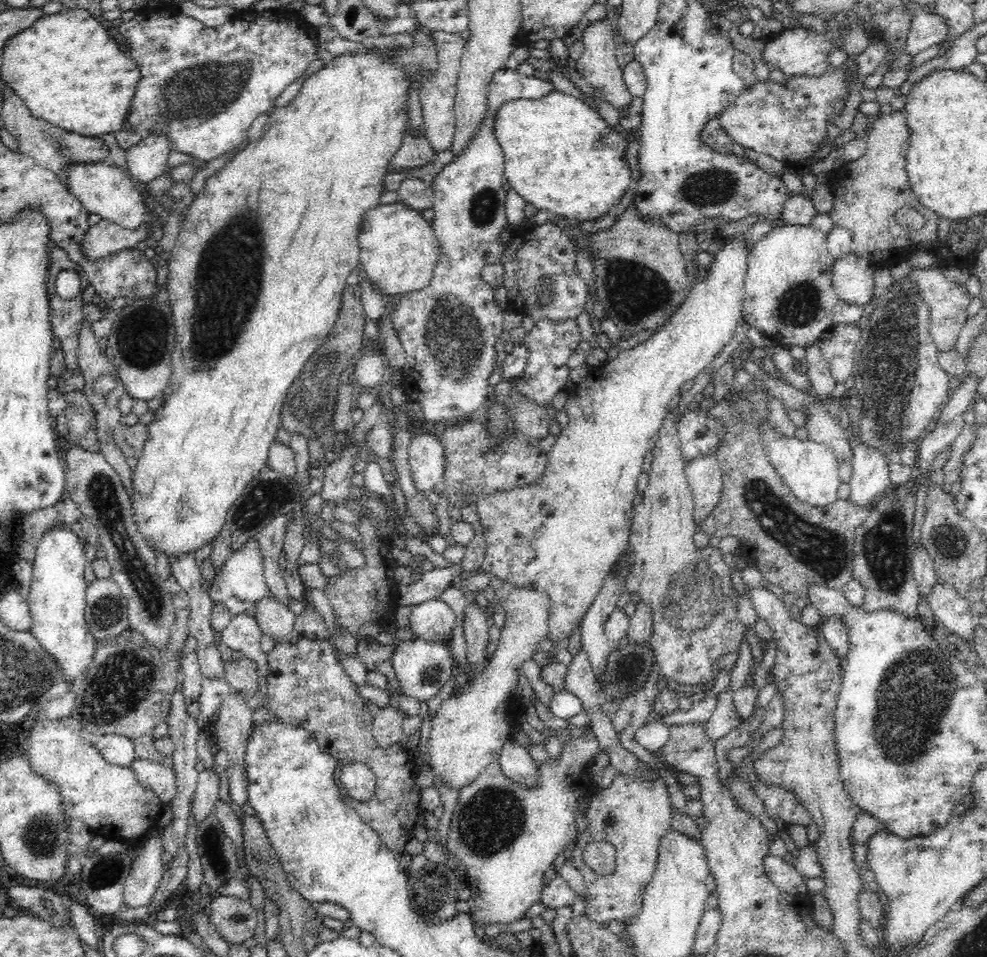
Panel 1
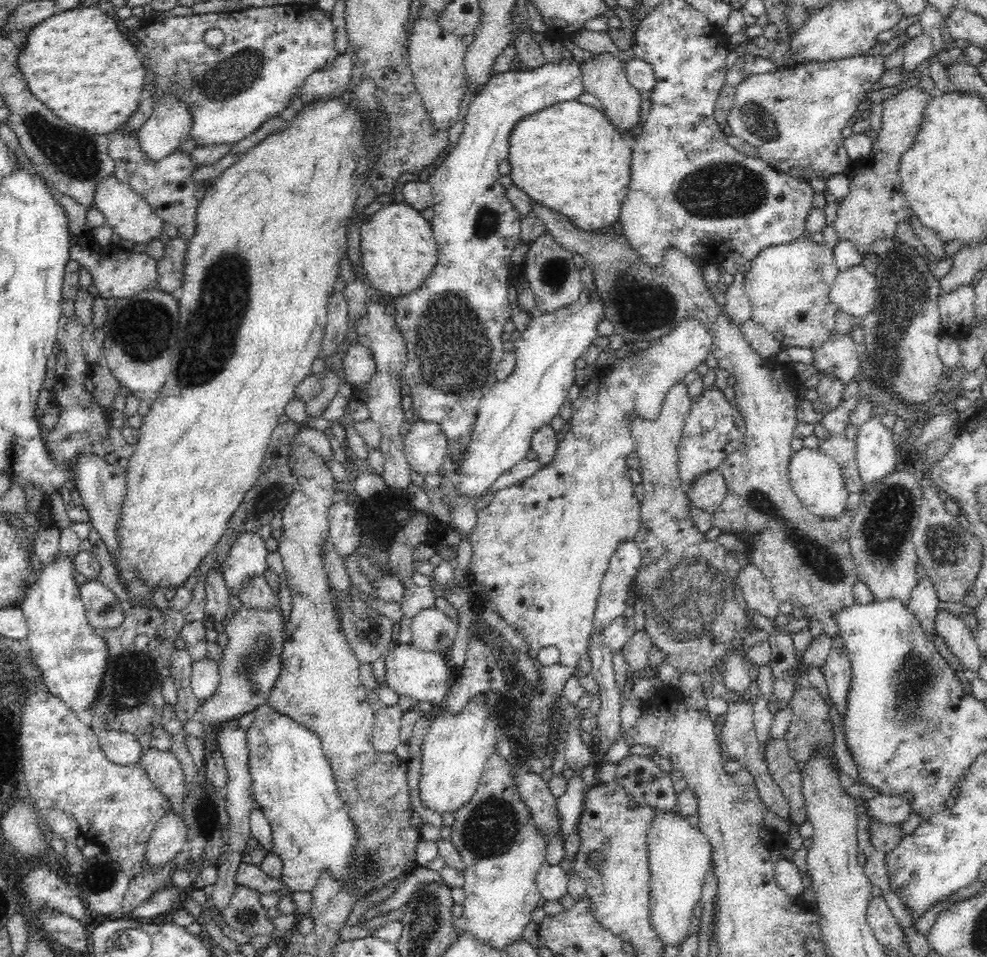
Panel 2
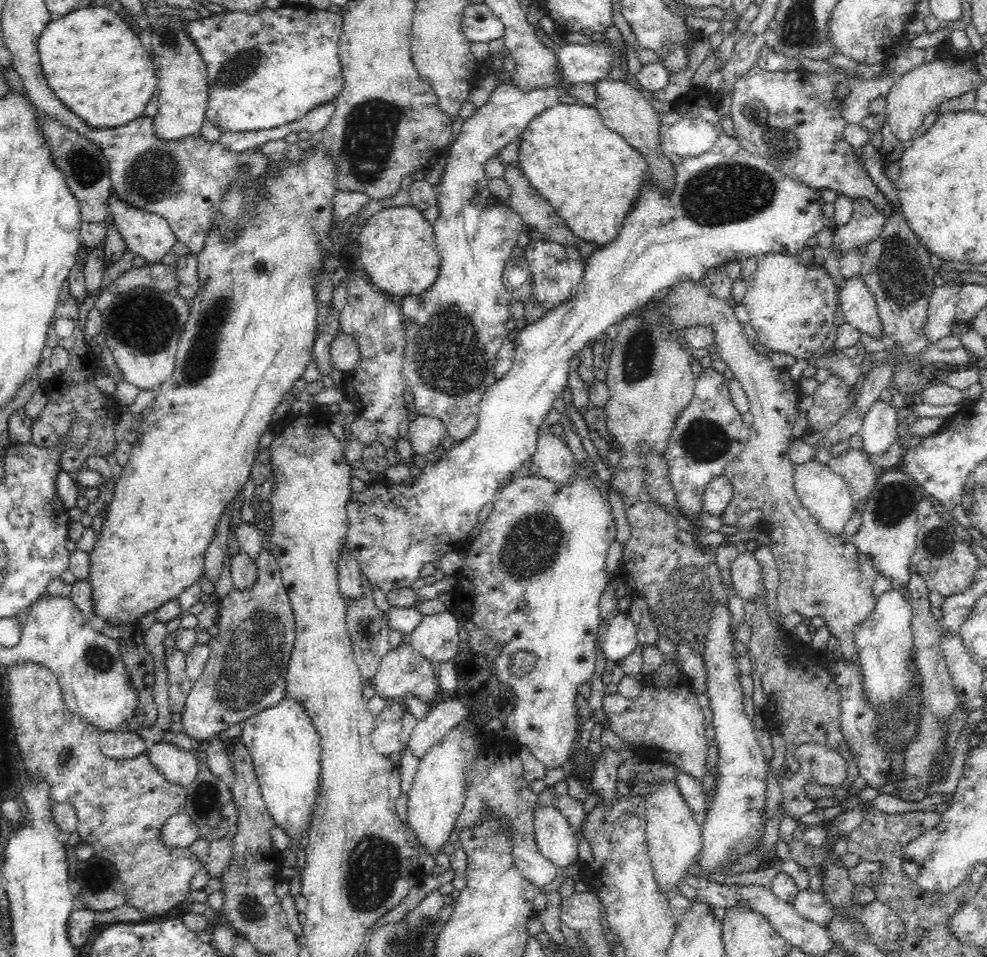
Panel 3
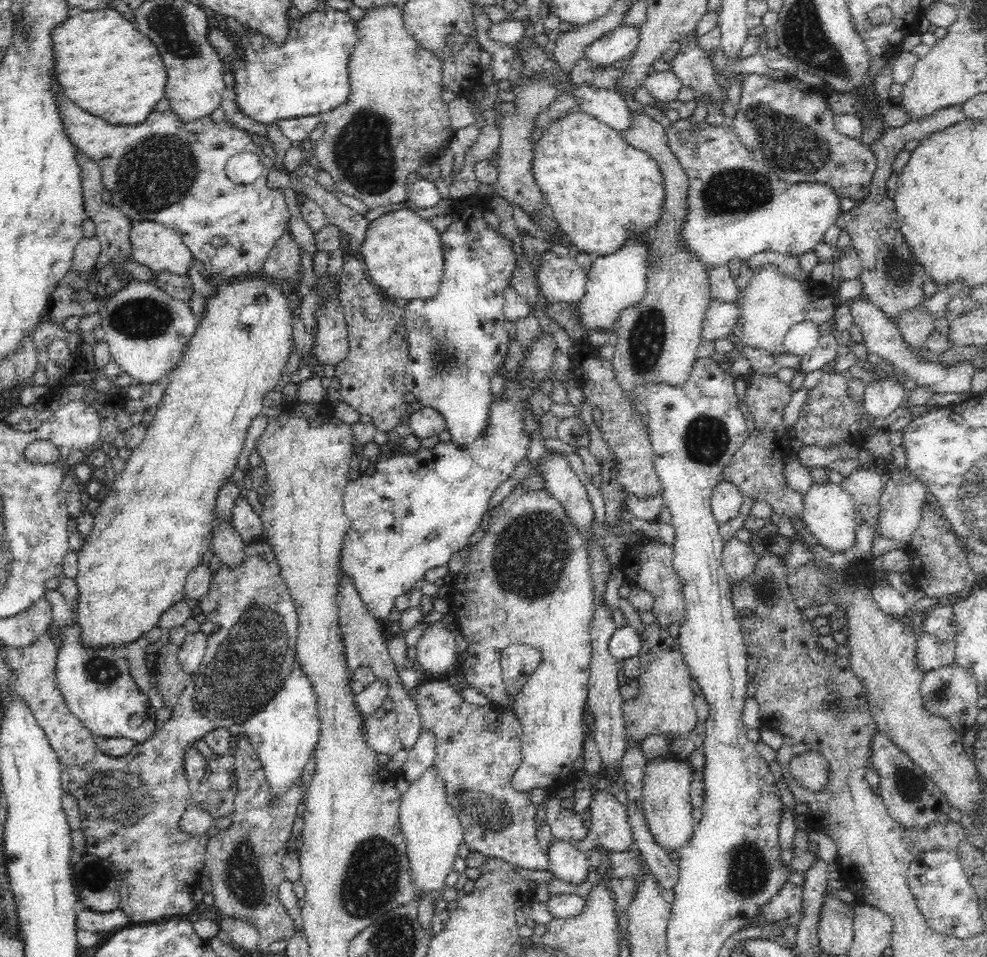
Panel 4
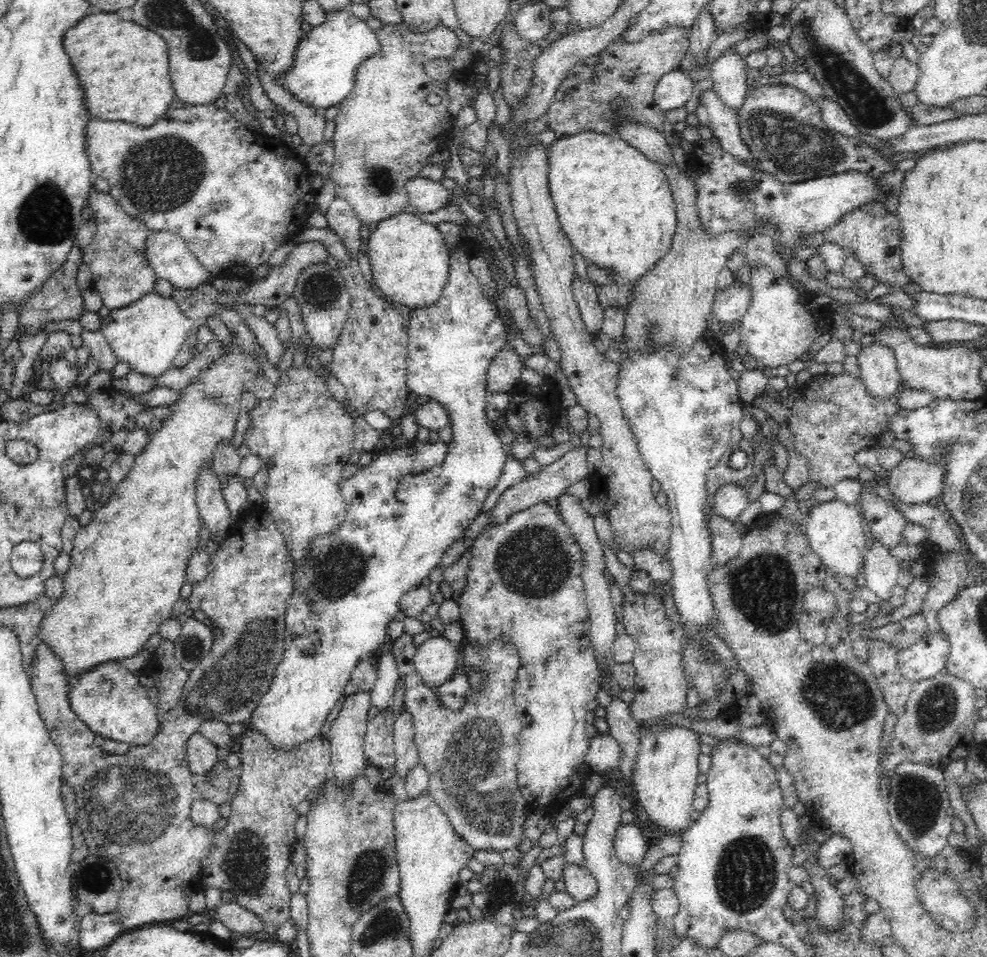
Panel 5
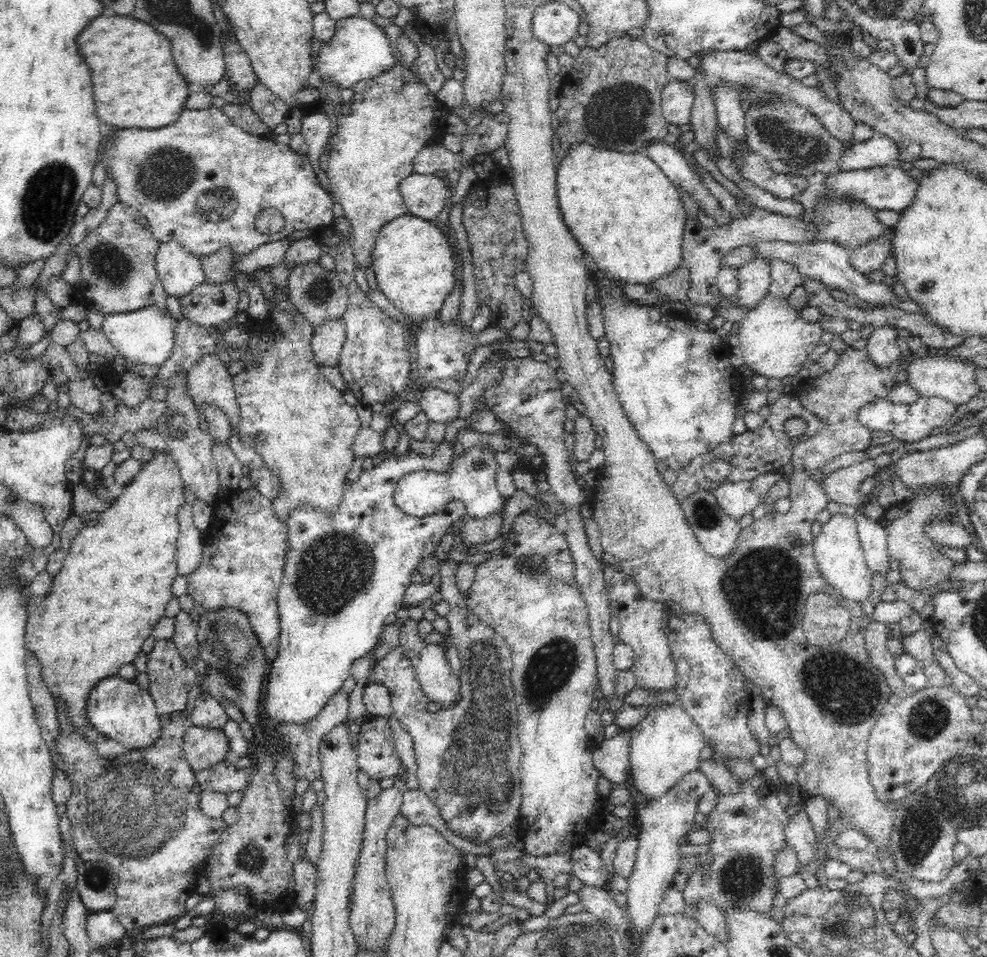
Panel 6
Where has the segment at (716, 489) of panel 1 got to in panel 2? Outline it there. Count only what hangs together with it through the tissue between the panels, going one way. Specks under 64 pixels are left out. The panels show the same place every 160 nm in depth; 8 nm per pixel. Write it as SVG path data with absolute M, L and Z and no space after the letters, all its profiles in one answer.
M716 468L695 478L692 486L687 489L687 496L690 497L692 506L713 514L722 505L727 491L725 478Z

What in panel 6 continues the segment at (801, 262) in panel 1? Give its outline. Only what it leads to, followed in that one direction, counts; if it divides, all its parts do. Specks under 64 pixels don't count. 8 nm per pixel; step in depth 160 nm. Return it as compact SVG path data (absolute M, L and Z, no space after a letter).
M768 294L741 318L737 336L744 363L758 375L770 379L796 374L821 342L822 333L820 323L804 320L799 310L788 304L787 298Z

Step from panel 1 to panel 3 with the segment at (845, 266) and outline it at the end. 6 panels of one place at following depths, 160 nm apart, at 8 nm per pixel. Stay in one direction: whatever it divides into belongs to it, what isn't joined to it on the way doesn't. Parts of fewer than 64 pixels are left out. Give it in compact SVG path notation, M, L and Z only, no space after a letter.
M860 274L844 279L837 298L840 299L839 309L846 322L861 333L866 332L876 339L885 340L876 300Z

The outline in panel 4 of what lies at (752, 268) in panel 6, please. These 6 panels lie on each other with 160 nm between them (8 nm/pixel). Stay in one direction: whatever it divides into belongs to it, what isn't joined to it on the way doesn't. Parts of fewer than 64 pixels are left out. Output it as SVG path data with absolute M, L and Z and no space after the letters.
M712 300L707 308L701 330L701 338L704 340L718 340L726 338L737 330L737 320L741 315L741 305L734 303L722 303Z

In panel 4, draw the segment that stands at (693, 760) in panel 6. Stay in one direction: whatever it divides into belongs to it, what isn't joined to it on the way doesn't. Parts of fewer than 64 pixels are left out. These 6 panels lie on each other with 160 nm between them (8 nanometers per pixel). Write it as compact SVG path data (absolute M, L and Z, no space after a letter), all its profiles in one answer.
M656 758L656 760L650 760L650 762L647 762L646 760L646 767L647 770L645 771L645 780L643 781L643 811L647 820L647 823L649 824L650 832L654 835L655 841L660 843L660 846L667 852L678 852L680 850L680 846L684 846L686 842L690 838L692 838L692 832L695 828L695 821L692 819L692 810L693 804L691 803L691 784L690 784L690 778L693 778L694 776L694 770L693 772L690 772L690 768L688 768L688 764L684 762L684 760L676 760L676 758Z

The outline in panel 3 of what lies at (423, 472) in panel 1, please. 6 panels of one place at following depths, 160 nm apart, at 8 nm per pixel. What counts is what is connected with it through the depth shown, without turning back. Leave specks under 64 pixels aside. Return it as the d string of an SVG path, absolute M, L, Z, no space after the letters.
M421 414L411 416L406 437L411 442L412 452L416 456L424 457L434 452L446 436L446 425L439 418Z

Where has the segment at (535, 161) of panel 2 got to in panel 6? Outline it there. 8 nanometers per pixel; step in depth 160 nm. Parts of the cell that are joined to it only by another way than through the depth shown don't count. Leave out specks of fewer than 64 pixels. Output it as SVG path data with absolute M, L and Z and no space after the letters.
M580 142L557 166L556 180L563 221L608 278L645 285L674 269L682 273L686 211L677 186L646 154L612 152Z

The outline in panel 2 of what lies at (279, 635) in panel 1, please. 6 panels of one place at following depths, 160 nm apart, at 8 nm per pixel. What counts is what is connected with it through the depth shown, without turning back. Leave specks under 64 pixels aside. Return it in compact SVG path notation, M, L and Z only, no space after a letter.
M264 574L254 575L240 586L238 594L241 604L255 607L256 610L272 610L272 606L280 606L280 599L268 585Z

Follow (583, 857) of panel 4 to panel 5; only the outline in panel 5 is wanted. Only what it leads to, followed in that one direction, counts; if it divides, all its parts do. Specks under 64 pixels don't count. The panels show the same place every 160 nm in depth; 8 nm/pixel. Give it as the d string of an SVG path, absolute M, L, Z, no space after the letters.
M568 861L562 871L562 880L565 882L566 892L574 897L576 903L587 901L598 890L596 879L587 867Z

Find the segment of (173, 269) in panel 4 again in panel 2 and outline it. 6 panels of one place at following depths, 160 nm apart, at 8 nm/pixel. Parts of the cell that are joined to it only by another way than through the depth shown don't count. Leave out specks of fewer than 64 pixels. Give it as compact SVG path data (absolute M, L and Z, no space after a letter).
M110 174L96 183L93 206L105 216L105 222L120 237L132 240L134 244L147 244L152 238L160 240L163 220L156 211L130 185L118 181L114 174Z

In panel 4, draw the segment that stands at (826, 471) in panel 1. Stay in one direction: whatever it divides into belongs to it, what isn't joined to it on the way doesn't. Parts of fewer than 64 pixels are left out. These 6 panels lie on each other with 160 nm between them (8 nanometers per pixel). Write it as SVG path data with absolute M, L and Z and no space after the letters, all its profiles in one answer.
M837 477L822 484L812 482L810 490L804 494L803 523L818 545L835 551L838 555L844 555L846 550L855 545L856 531L860 521L856 506L853 504L853 497L841 488Z

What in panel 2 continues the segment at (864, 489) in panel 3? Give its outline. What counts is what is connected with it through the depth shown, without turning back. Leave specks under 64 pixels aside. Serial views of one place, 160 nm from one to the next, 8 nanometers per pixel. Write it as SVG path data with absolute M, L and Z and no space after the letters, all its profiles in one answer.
M831 434L829 438L819 442L819 450L832 457L832 460L840 467L846 490L852 493L864 493L864 484L856 458L855 440L850 440L845 434Z

